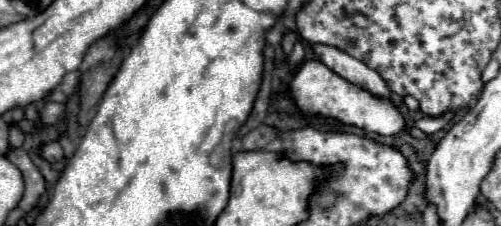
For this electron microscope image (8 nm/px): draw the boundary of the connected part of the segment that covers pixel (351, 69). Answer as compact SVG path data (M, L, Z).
M317 44L313 46L317 58L331 68L335 74L339 74L341 78L345 78L347 82L371 92L373 96L379 96L383 100L391 100L391 90L387 88L385 80L379 76L379 72L367 68L367 64L355 60L353 56L345 54L339 48L333 46L325 46L325 44Z

